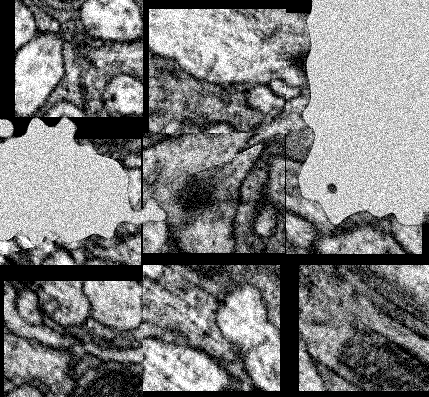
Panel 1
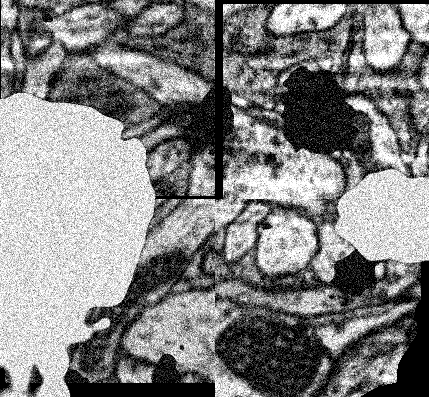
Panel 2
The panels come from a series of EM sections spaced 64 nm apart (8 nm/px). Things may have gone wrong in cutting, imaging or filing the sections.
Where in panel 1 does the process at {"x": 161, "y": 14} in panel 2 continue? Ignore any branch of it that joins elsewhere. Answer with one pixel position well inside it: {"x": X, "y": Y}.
{"x": 260, "y": 97}

